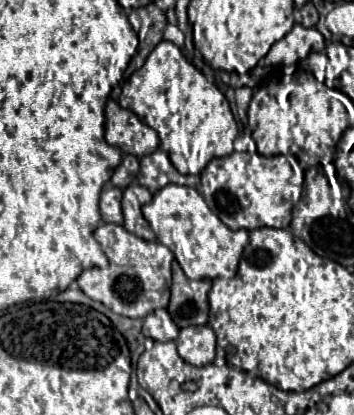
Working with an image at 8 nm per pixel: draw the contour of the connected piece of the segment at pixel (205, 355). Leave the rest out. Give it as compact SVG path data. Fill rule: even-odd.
M190 325L180 329L180 337L176 339L180 357L196 367L208 365L214 361L216 351L216 335L210 325Z

